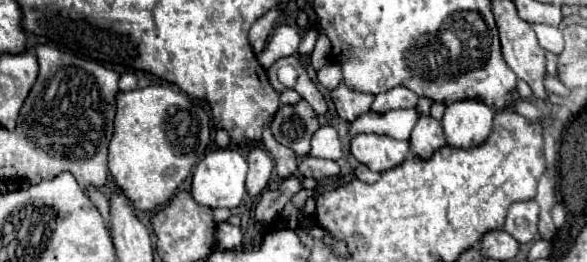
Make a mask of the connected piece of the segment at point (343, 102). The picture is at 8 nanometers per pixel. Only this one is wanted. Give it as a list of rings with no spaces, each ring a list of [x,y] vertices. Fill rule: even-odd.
[[[340,83],[332,93],[330,93],[334,105],[336,105],[336,111],[340,115],[340,119],[352,123],[358,115],[370,111],[370,105],[374,101],[374,95],[370,93],[356,93],[356,91],[350,91],[344,83]]]

